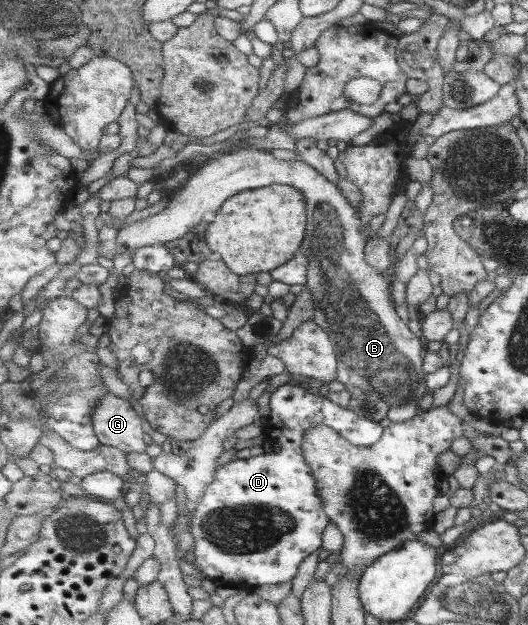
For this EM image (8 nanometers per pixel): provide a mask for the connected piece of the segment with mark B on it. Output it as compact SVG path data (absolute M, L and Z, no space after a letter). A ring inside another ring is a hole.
M257 147L232 149L222 152L220 155L209 159L206 163L193 169L190 180L174 192L170 197L171 205L163 212L133 225L127 229L121 228L117 238L118 252L129 252L132 256L141 248L153 245L166 245L167 242L179 240L187 236L193 228L203 222L205 212L216 212L223 207L227 200L232 199L244 191L251 191L256 188L265 188L273 184L288 185L304 192L308 202L307 235L305 236L303 252L309 257L309 279L306 286L313 293L315 301L314 320L332 338L338 354L337 381L341 382L345 390L349 386L362 388L369 392L378 392L383 400L386 400L391 407L417 403L428 391L427 372L424 369L424 358L426 357L423 342L419 336L411 332L409 325L401 320L401 316L395 310L395 302L391 297L391 285L387 278L373 268L365 256L366 245L368 244L361 228L362 218L358 209L353 208L348 198L338 186L328 180L312 165L301 160L279 160L269 150Z

